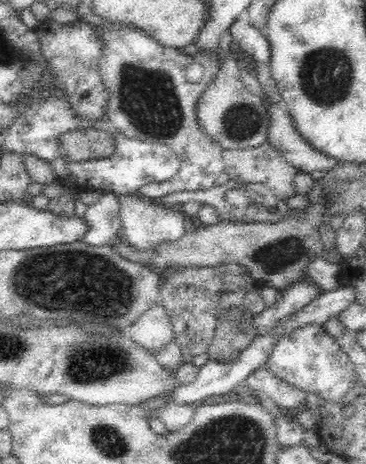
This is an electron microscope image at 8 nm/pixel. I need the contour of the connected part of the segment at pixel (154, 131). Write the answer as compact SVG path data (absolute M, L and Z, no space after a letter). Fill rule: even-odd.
M105 20L106 23L102 27L95 27L98 41L102 42L102 47L98 51L98 67L102 81L109 91L104 118L119 131L120 136L167 145L180 160L178 173L172 178L160 183L143 185L136 192L154 200L178 191L210 189L224 169L222 162L224 149L217 139L201 127L197 116L197 103L205 89L220 74L222 54L218 51L199 50L193 55L186 55L178 48L166 47L140 27L126 24L125 20Z

